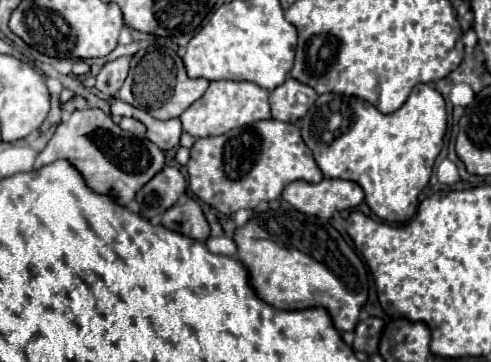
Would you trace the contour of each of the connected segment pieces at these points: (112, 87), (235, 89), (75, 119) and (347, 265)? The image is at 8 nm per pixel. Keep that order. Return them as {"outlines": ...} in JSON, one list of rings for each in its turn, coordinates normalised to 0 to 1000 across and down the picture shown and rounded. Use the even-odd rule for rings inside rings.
{"outlines":[[[[242,157],[218,180],[210,180],[210,191],[202,196],[198,207],[198,246],[214,262],[214,268],[226,268],[226,262],[238,262],[242,240],[251,235],[255,213],[263,202],[263,157]]],[[[430,224],[426,246],[413,257],[409,273],[401,273],[365,329],[373,345],[373,362],[405,378],[438,378],[454,373],[479,351],[511,345],[532,329],[548,329],[548,251],[511,229],[511,224]]],[[[206,301],[149,307],[141,329],[124,334],[96,406],[75,428],[67,467],[100,456],[116,439],[141,445],[169,483],[185,528],[222,539],[251,572],[275,550],[275,528],[283,528],[291,506],[299,506],[336,461],[336,428],[324,406],[316,406],[316,395],[255,367],[226,329],[226,318],[210,312]]],[[[576,550],[564,561],[568,566],[556,561],[548,577],[515,588],[495,627],[479,633],[475,666],[483,677],[483,715],[507,749],[507,787],[527,826],[560,854],[605,859],[625,848],[658,848],[690,914],[719,914],[731,887],[731,859],[747,831],[747,743],[739,721],[666,605],[617,594]]]]}

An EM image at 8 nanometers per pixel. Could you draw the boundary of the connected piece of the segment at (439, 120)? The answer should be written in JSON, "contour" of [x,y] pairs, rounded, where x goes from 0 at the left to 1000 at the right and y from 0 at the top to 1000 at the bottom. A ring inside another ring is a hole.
{"contour":[[[870,229],[845,235],[821,296],[788,318],[731,268],[662,257],[629,296],[609,356],[662,489],[731,506],[768,599],[821,616],[849,588],[853,533],[874,506],[882,450],[902,406],[910,301],[898,257]]]}

